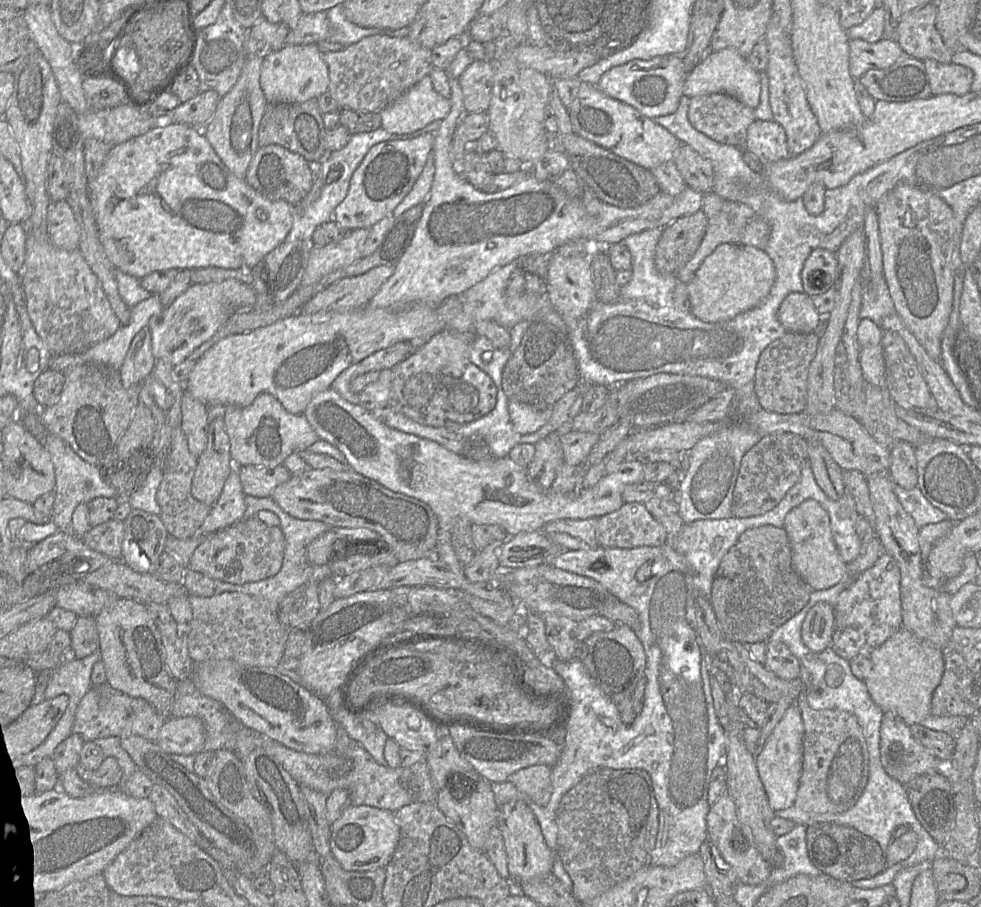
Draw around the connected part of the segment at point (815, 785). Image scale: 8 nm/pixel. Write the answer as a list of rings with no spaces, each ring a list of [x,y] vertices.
[[[805,694],[795,701],[801,711],[804,725],[802,773],[795,803],[805,812],[842,813],[849,810],[860,798],[869,775],[869,754],[866,741],[856,717],[836,709],[814,710],[807,706]]]

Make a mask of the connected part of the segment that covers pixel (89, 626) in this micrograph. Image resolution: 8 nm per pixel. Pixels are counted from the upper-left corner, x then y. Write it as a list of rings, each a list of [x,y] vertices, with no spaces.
[[[79,617],[77,622],[66,631],[70,633],[72,638],[72,646],[62,658],[65,661],[76,658],[84,658],[90,654],[99,653],[99,634],[97,629],[96,618]]]

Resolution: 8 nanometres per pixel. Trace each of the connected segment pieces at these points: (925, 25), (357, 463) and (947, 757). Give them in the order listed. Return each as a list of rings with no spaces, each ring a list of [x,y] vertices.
[[[931,2],[902,15],[896,28],[896,41],[912,58],[950,64],[954,52],[944,44],[935,27],[936,14],[937,2]]]
[[[333,387],[315,395],[303,415],[322,441],[334,445],[342,452],[349,469],[378,482],[393,492],[415,498],[431,507],[440,519],[437,536],[437,551],[440,560],[451,569],[458,571],[463,571],[464,565],[457,558],[451,544],[450,521],[453,518],[467,518],[474,525],[498,525],[504,528],[511,537],[521,532],[541,531],[545,524],[554,520],[599,518],[621,508],[624,504],[622,500],[624,487],[640,482],[645,466],[637,459],[628,458],[621,462],[613,472],[604,476],[595,486],[582,489],[577,499],[569,499],[550,489],[544,490],[529,478],[527,467],[516,464],[508,456],[474,461],[437,442],[392,429],[376,419],[364,407],[342,398]]]
[[[913,724],[909,728],[915,740],[940,761],[950,761],[952,759],[956,746],[956,739],[952,735],[929,729],[922,724]]]

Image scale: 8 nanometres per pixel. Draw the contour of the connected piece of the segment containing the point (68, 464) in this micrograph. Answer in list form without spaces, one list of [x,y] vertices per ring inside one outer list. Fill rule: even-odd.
[[[46,432],[43,446],[50,454],[56,476],[55,489],[52,493],[55,502],[51,521],[60,531],[72,533],[72,514],[80,503],[89,502],[96,497],[114,498],[114,492],[112,486],[102,477],[100,469],[79,457],[59,436]]]

